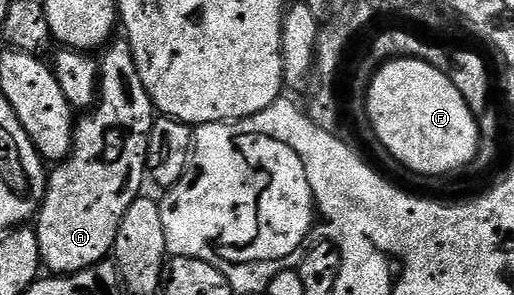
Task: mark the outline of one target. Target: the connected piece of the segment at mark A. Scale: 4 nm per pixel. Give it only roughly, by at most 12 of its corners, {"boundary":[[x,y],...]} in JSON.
{"boundary":[[131,44],[98,60],[97,102],[50,168],[42,266],[114,252],[145,184],[155,105]]}

